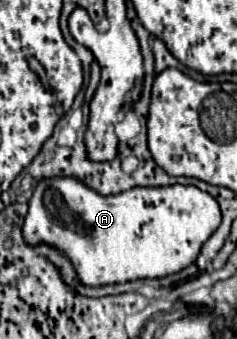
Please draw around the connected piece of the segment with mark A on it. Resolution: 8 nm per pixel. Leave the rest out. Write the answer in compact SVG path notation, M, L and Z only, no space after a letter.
M74 176L42 178L28 202L30 210L24 222L24 240L28 244L52 244L60 248L76 266L78 278L86 286L104 286L138 278L162 278L190 266L202 244L220 226L220 206L196 186L166 186L166 188L130 188L118 196L102 196Z

